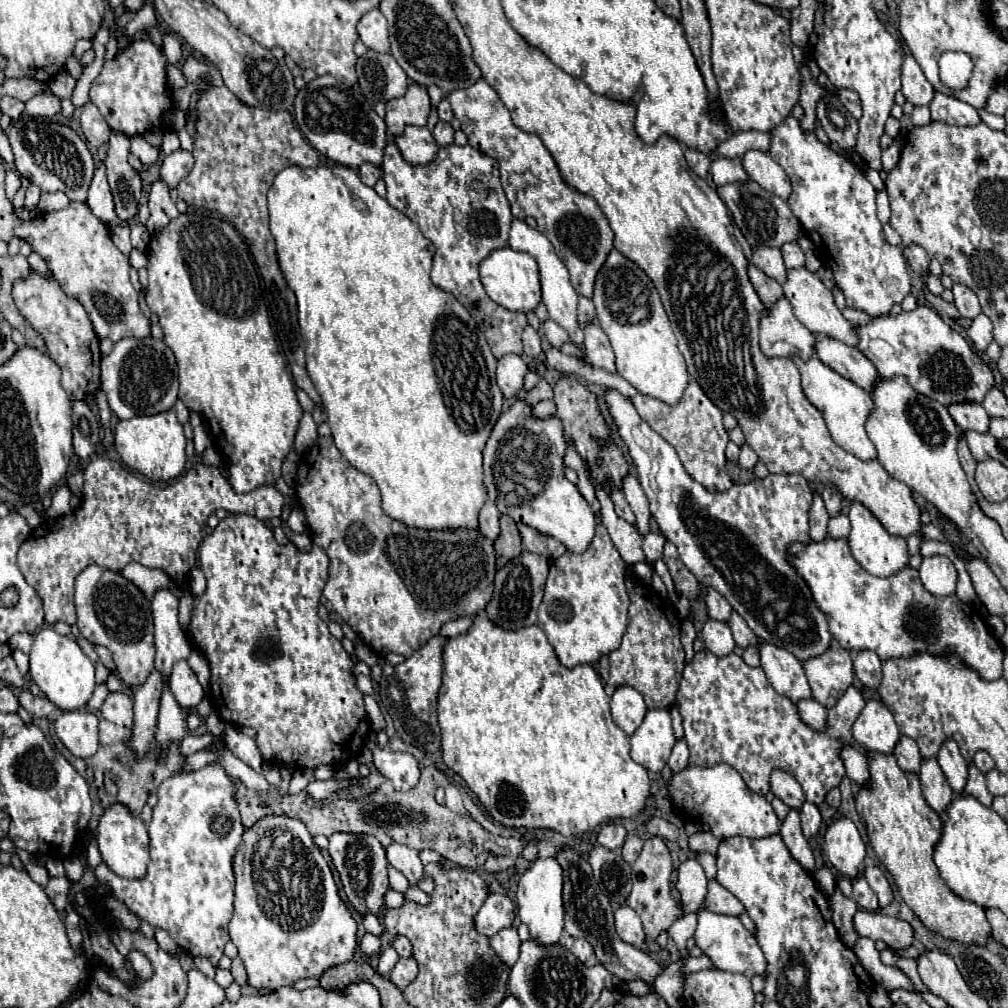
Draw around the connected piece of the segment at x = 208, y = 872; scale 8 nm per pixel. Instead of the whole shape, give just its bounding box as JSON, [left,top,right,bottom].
[94,762,244,966]

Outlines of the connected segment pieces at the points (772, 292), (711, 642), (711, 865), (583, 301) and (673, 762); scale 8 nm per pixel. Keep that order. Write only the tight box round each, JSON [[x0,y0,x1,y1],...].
[[748,264,784,306],[702,620,734,656],[696,854,716,880],[578,296,596,326],[668,738,690,772]]

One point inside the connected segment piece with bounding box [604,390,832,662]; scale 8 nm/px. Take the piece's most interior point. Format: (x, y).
(736, 542)

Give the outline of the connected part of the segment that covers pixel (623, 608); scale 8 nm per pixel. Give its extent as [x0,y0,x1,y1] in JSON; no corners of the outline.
[538,524,630,668]

